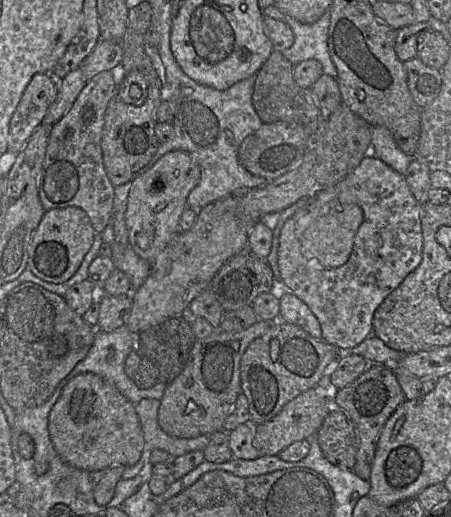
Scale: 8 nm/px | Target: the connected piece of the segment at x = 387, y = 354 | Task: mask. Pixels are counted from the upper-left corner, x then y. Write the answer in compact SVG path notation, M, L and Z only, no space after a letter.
M370 334L357 346L339 350L339 358L350 354L357 354L365 358L369 363L385 365L395 369L404 353L389 348L382 340L374 334Z

